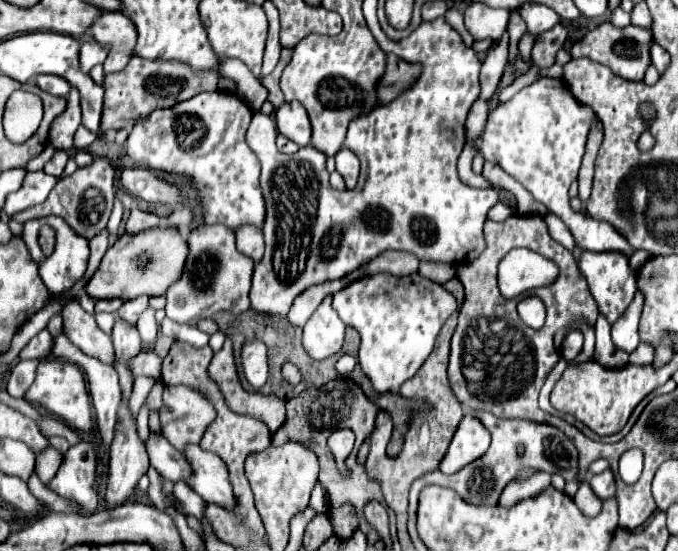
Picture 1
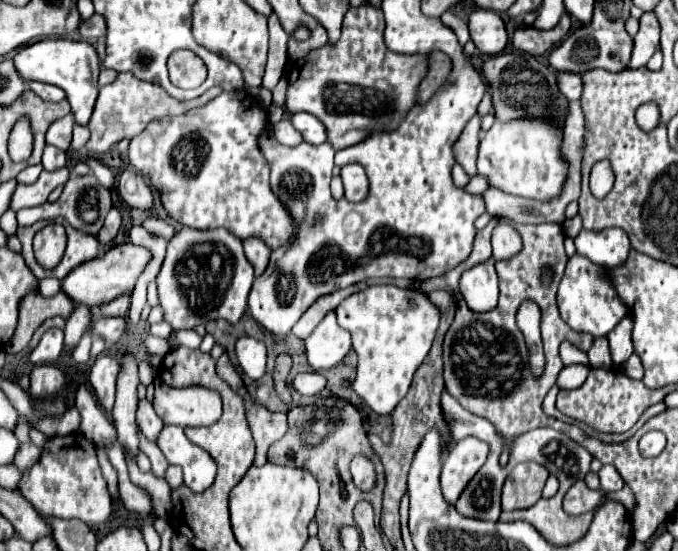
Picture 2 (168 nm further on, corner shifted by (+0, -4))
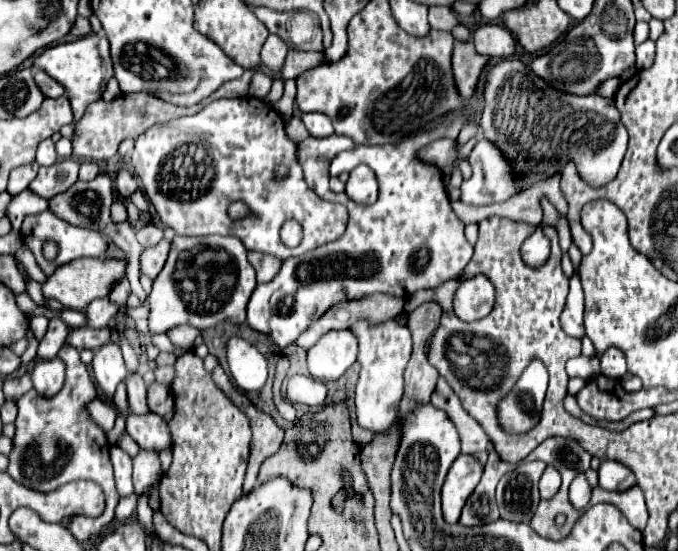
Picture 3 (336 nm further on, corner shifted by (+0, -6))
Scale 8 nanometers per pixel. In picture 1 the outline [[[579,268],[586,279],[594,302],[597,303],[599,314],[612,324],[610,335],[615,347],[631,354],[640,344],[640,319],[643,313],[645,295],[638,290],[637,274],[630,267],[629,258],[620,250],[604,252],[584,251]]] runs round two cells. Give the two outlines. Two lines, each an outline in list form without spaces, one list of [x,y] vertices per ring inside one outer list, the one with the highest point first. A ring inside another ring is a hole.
[[[620,250],[584,251],[579,268],[581,275],[586,279],[594,302],[597,303],[599,314],[602,314],[610,324],[615,323],[625,313],[638,291],[637,274],[631,269],[629,258],[620,253]]]
[[[638,290],[625,313],[611,327],[613,344],[629,354],[640,344],[640,319],[644,303],[645,295]]]

